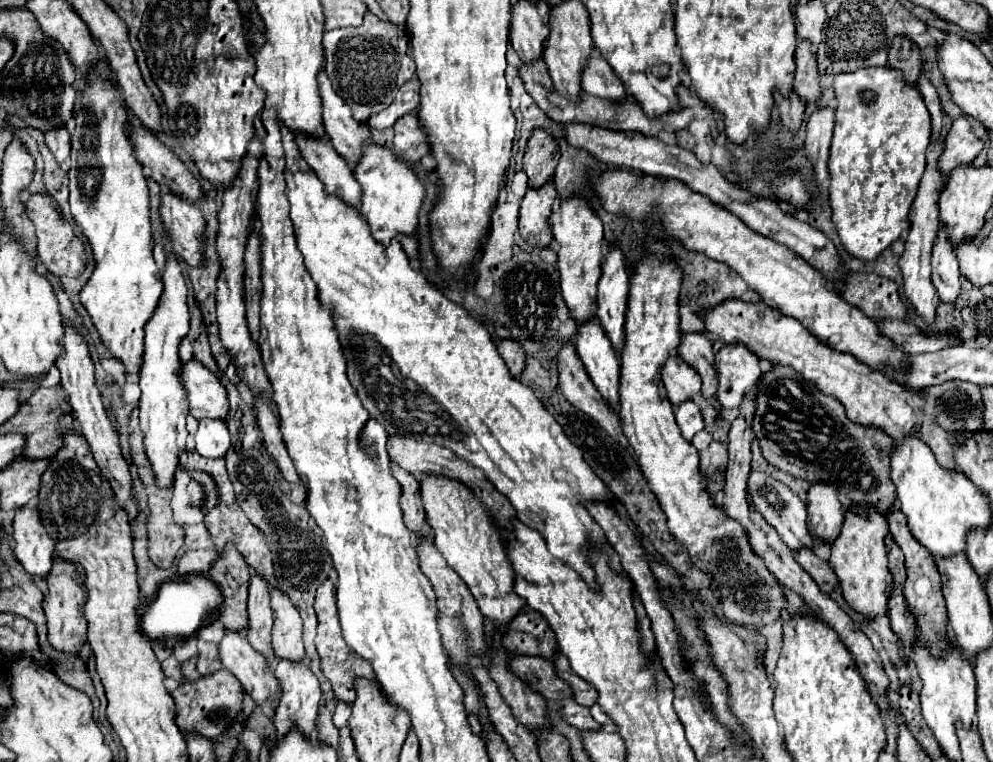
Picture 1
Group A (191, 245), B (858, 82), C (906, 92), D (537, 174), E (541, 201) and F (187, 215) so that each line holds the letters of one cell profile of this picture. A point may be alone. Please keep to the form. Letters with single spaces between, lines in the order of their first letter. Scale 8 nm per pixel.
A F
B C
D
E

